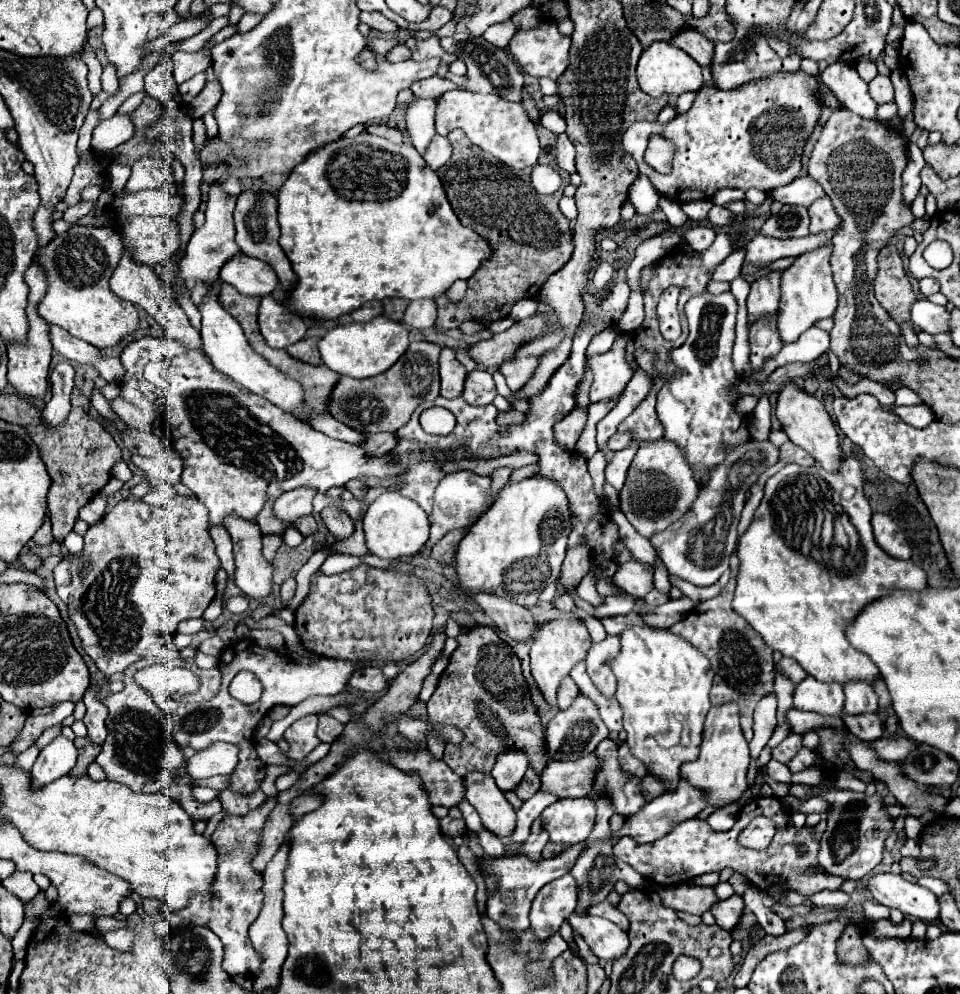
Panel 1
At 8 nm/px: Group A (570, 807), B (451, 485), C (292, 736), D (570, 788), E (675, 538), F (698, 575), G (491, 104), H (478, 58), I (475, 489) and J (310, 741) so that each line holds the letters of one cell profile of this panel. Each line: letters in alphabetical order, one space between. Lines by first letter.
A
B I
C J
D
E F
G
H

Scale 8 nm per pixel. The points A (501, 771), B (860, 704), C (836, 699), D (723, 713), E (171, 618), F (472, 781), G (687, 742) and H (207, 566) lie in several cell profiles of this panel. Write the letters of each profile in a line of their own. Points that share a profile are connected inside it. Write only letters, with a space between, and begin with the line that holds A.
A
B
C
D
E H
F
G

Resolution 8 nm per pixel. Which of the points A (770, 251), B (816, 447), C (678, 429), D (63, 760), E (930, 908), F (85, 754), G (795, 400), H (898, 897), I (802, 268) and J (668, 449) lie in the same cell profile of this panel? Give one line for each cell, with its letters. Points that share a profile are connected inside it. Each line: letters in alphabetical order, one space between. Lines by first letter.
A
B G
C
D
E H
F
I
J

